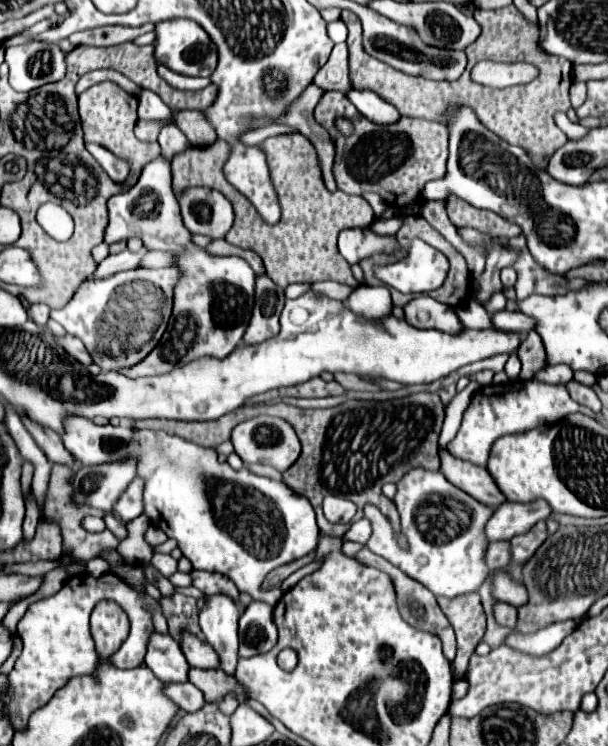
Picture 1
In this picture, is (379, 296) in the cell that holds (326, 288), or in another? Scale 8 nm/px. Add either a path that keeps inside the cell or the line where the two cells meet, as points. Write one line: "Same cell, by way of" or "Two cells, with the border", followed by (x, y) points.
Two cells, with the border (343, 302), (352, 294), (353, 288)

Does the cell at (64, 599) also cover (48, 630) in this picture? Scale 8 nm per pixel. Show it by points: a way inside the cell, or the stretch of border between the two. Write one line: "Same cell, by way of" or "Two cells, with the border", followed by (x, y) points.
Same cell, by way of (57, 629)

